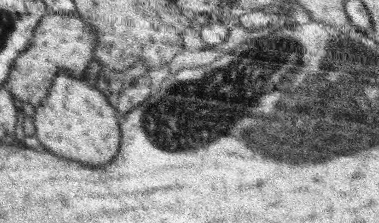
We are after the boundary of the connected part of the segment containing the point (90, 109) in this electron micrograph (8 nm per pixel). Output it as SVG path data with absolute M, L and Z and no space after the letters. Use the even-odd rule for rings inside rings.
M58 74L58 78L54 78L54 90L50 90L46 102L42 102L42 106L36 108L34 114L36 138L52 154L92 166L106 166L118 154L120 128L114 108L108 104L102 92L90 88L78 78Z

